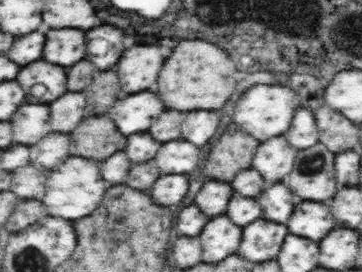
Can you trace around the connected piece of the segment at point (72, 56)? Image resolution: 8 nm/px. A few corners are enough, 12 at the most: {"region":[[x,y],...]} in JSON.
{"region":[[84,30],[46,32],[44,60],[72,66],[84,60]]}

